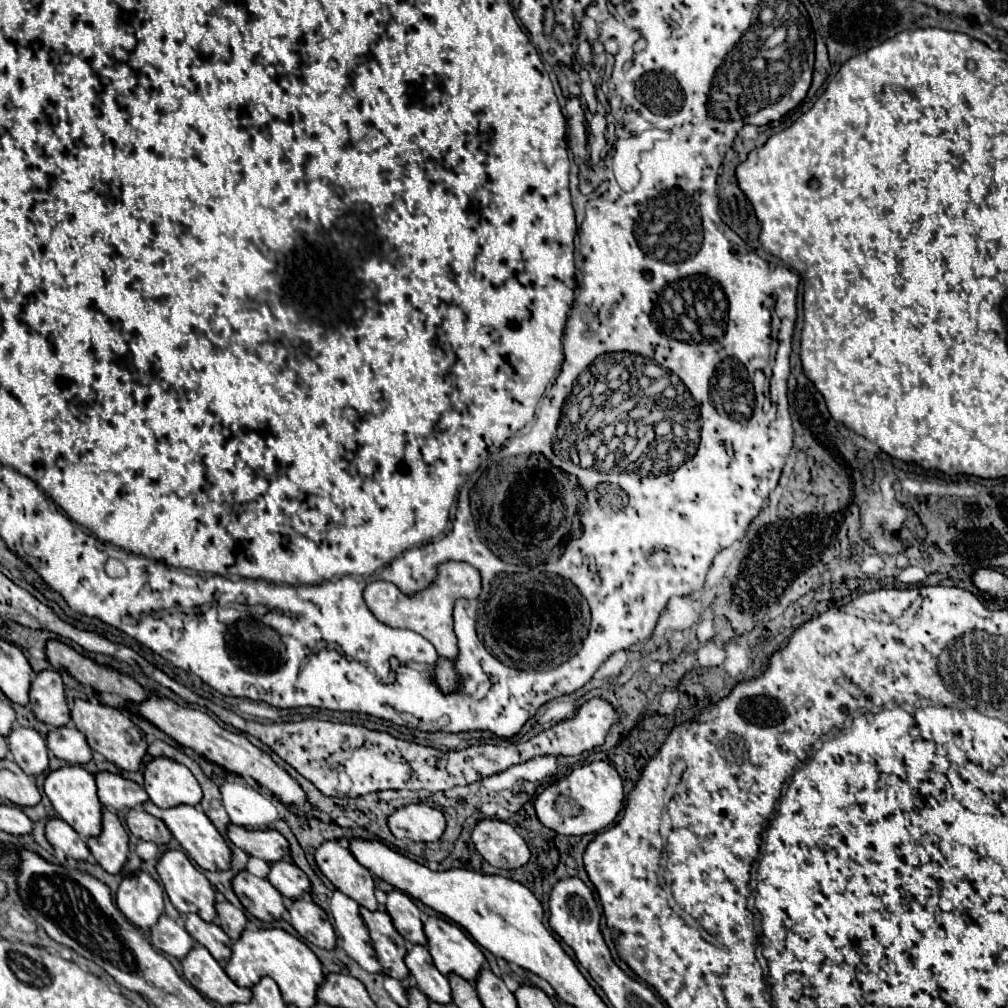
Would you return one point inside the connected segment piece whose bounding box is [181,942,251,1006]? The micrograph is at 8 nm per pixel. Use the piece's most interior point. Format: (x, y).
(204, 972)

